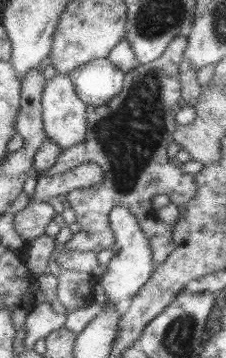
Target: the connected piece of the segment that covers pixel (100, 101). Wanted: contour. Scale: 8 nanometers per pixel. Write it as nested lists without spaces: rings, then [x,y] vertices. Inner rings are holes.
[[[108,57],[91,60],[69,72],[78,98],[87,105],[103,105],[114,98],[122,90],[126,75]]]

